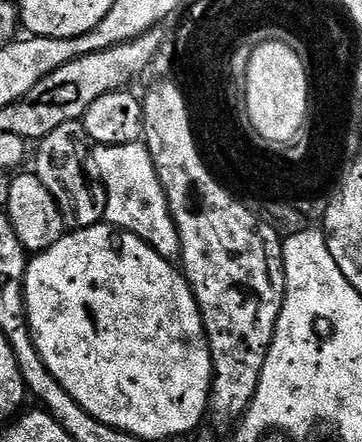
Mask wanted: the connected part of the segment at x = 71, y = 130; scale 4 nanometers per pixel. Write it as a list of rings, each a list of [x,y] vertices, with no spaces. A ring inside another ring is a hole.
[[[79,120],[62,123],[61,127],[56,127],[50,135],[41,138],[39,145],[34,166],[32,166],[39,181],[59,201],[64,199],[64,192],[68,193],[71,198],[70,203],[74,207],[75,224],[79,228],[88,228],[91,225],[99,224],[103,220],[104,209],[97,203],[97,200],[95,203],[86,185],[83,159],[88,140],[83,122]]]

